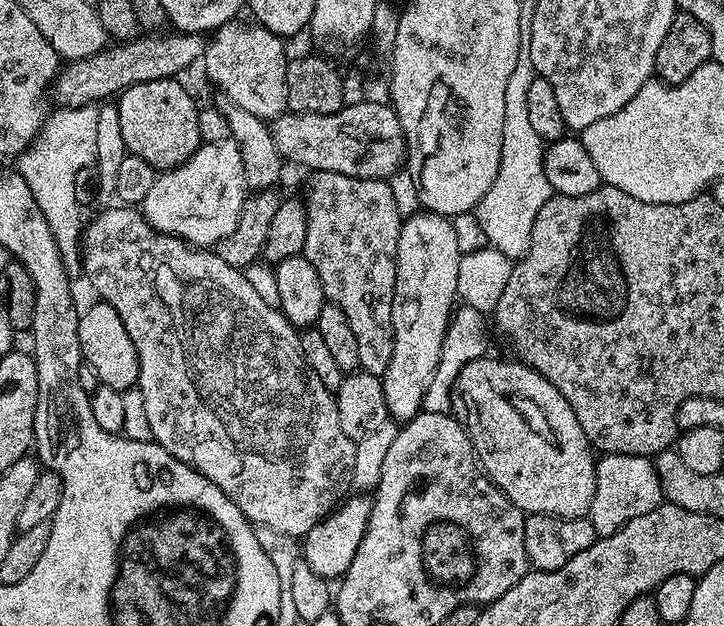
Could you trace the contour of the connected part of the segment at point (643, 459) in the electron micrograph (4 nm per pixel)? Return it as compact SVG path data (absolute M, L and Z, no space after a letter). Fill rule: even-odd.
M628 454L601 455L596 460L596 485L594 502L587 519L592 521L597 537L614 534L626 522L650 514L665 499L663 488L656 473L655 463L647 456Z

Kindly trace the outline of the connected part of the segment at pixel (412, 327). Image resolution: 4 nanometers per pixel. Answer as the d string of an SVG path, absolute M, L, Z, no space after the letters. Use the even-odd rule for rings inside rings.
M420 210L401 223L392 303L394 354L390 358L390 366L386 366L382 377L388 414L397 422L414 419L424 407L423 398L430 387L431 379L434 378L435 370L438 369L442 342L454 315L452 303L455 305L458 300L456 291L458 290L458 262L461 255L462 253L458 250L458 237L454 234L454 226L449 217Z

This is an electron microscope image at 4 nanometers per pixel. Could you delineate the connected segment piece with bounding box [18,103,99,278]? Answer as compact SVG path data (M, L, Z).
M90 103L77 108L61 107L56 111L60 112L53 116L51 113L45 119L35 140L20 153L18 171L20 179L26 182L26 186L30 186L34 194L38 211L48 221L69 277L76 278L82 272L81 197L78 195L78 177L85 170L91 169L96 162L99 107Z

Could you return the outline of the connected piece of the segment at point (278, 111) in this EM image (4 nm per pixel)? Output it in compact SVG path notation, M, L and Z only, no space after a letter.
M240 23L223 24L211 33L202 69L224 91L227 99L242 106L242 110L250 110L250 114L271 122L289 111L286 74L290 56L284 53L285 41L281 37L251 23Z

